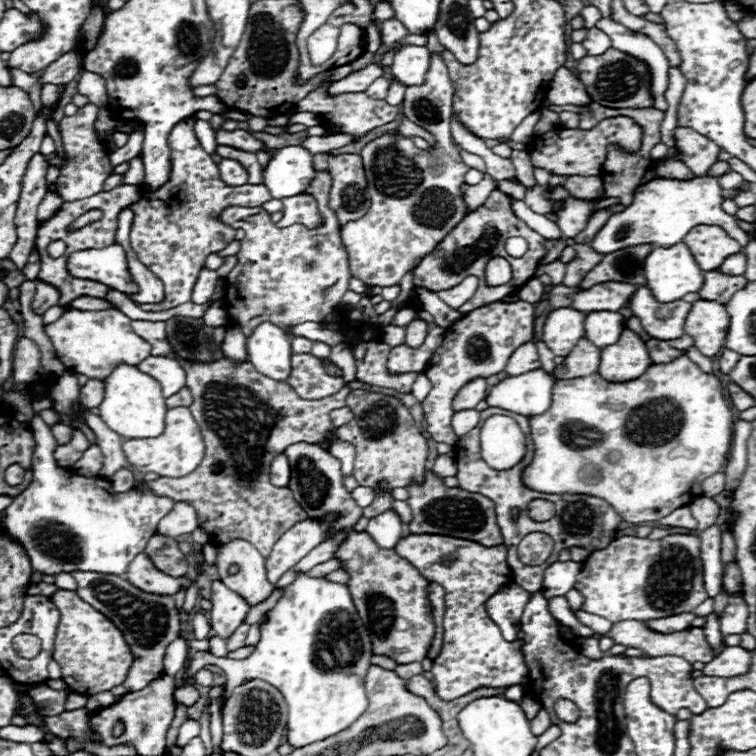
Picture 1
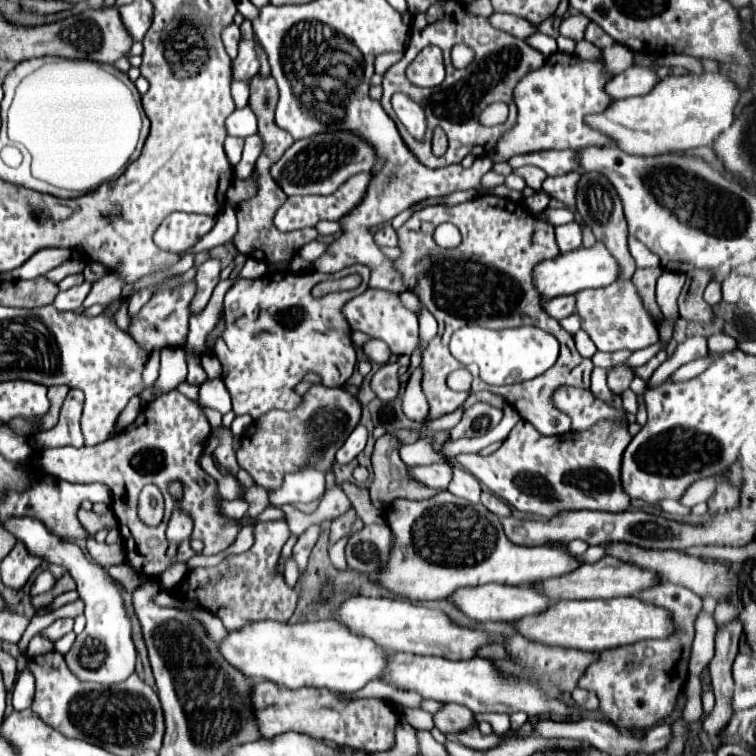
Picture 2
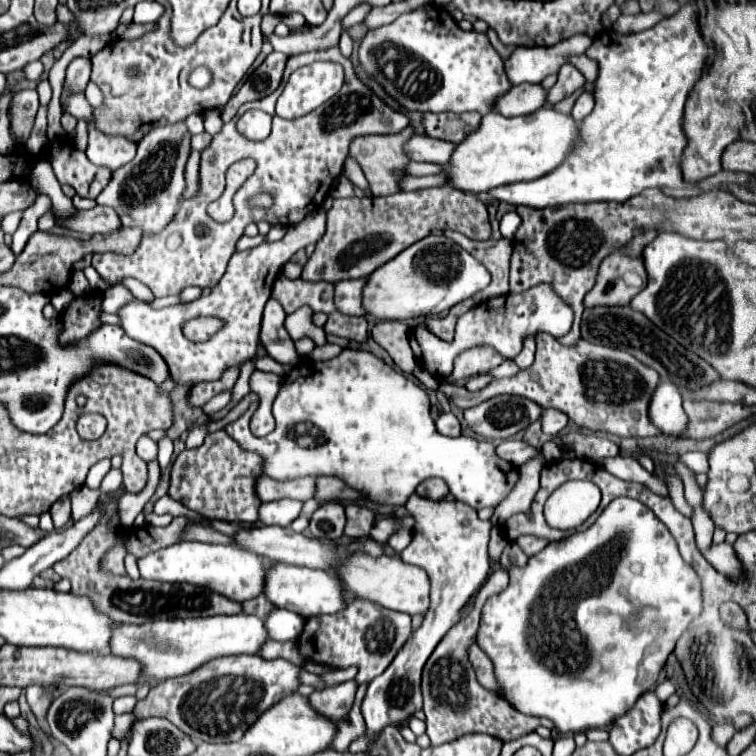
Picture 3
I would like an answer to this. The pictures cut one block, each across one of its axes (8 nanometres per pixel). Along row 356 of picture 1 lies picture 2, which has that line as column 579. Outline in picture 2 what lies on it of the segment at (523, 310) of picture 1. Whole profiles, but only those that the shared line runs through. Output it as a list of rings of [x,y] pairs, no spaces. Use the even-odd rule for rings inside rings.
[[[520,420],[504,444],[488,454],[460,454],[460,466],[472,472],[498,498],[520,512],[552,518],[562,510],[624,512],[630,506],[620,482],[622,452],[630,444],[626,420],[602,420],[586,432],[542,436],[530,422]]]

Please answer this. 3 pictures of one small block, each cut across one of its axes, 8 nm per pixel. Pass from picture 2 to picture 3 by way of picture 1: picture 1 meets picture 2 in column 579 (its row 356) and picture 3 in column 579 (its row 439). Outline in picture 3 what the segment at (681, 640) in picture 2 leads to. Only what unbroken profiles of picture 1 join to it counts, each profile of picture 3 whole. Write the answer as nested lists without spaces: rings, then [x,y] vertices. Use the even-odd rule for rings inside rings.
[[[616,498],[612,500],[604,512],[598,516],[598,520],[582,530],[574,532],[572,536],[550,542],[542,552],[534,554],[524,568],[510,568],[510,584],[504,592],[490,596],[488,602],[482,608],[482,620],[478,630],[478,646],[488,654],[488,658],[494,662],[496,676],[500,676],[500,682],[504,686],[502,698],[508,700],[516,710],[528,714],[528,716],[544,716],[554,722],[554,728],[560,734],[578,734],[592,728],[606,728],[616,718],[628,714],[632,706],[638,702],[638,698],[652,690],[662,674],[662,668],[668,660],[668,656],[674,652],[678,638],[690,628],[694,618],[702,612],[702,588],[700,578],[694,572],[690,564],[686,564],[678,552],[678,544],[670,530],[654,516],[654,512],[644,506],[640,500],[634,498]]]

